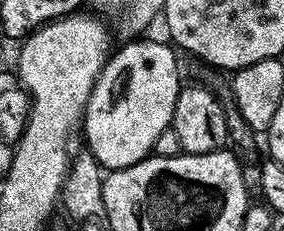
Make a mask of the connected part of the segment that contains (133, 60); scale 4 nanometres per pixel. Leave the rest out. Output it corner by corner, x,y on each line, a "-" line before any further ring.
137,38
131,41
130,46
120,46
124,47
120,49
117,47
111,53
108,63
96,79
96,85
84,111
82,136
88,139
86,148
92,152
94,159
104,170
134,166
139,160
147,160
153,155
152,147
158,140
158,134
162,134
162,130
169,128
172,122
174,102
182,87
180,68
176,65
177,53
171,43
163,44
160,40
144,39
148,38

